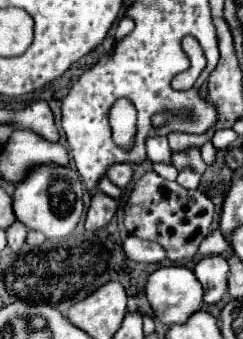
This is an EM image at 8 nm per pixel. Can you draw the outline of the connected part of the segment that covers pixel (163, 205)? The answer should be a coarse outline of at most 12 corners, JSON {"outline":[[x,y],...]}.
{"outline":[[150,171],[124,213],[170,261],[196,257],[214,203]]}

